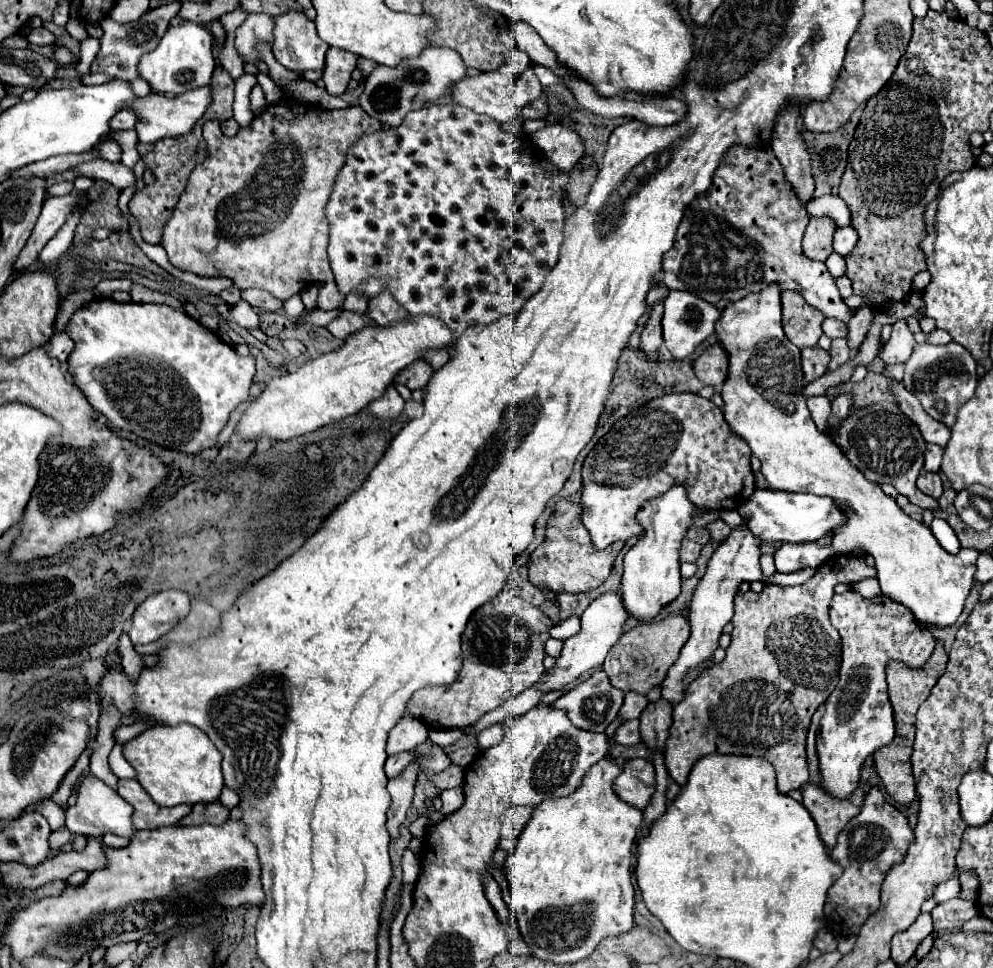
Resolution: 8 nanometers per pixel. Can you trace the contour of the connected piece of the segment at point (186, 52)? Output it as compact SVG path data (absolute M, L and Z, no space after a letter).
M183 20L177 26L169 26L165 36L159 40L157 48L141 58L139 72L141 78L145 78L151 84L151 90L157 94L173 92L181 94L189 88L199 88L211 82L211 76L215 72L215 58L211 54L213 46L213 34L197 22Z

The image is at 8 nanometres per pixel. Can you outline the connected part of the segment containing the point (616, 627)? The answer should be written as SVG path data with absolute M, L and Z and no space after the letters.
M605 592L599 598L595 598L581 616L581 632L577 632L575 636L565 640L565 646L563 646L561 656L557 658L557 664L549 670L549 676L543 678L537 686L541 686L547 692L553 692L561 686L569 686L571 682L575 682L579 676L583 676L591 668L601 668L609 648L621 638L623 624L627 618L629 618L629 612L623 606L621 594Z

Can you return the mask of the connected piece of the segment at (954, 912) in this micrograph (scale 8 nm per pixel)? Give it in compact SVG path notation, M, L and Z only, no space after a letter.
M949 900L945 904L937 904L931 910L933 916L933 928L939 930L953 930L961 928L967 920L971 920L977 914L977 904L973 900Z

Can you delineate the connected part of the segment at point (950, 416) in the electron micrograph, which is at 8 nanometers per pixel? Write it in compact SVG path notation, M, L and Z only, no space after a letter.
M929 342L917 344L913 350L913 358L909 358L905 364L903 382L909 388L909 392L913 392L919 398L929 416L951 428L955 424L959 408L973 396L977 388L975 360L957 342L949 342L945 346L933 346Z

